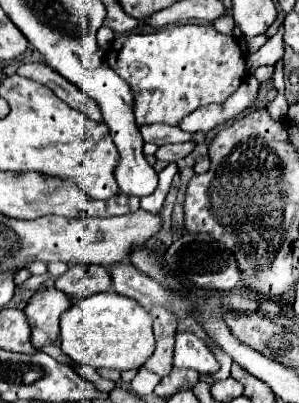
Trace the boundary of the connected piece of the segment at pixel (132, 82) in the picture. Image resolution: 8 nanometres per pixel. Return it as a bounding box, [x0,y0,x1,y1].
[107,24,247,126]

